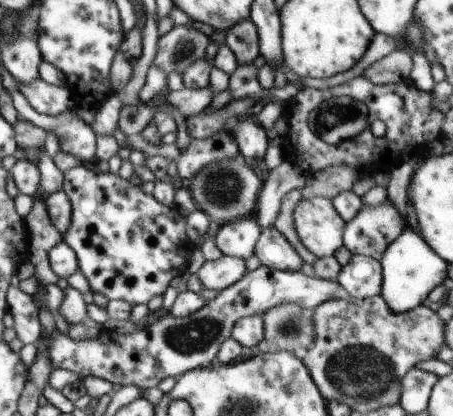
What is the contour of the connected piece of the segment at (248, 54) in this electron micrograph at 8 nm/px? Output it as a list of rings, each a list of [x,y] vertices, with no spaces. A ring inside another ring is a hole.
[[[244,20],[227,30],[225,45],[236,56],[237,66],[251,64],[260,56],[260,42],[255,24],[251,20]]]

